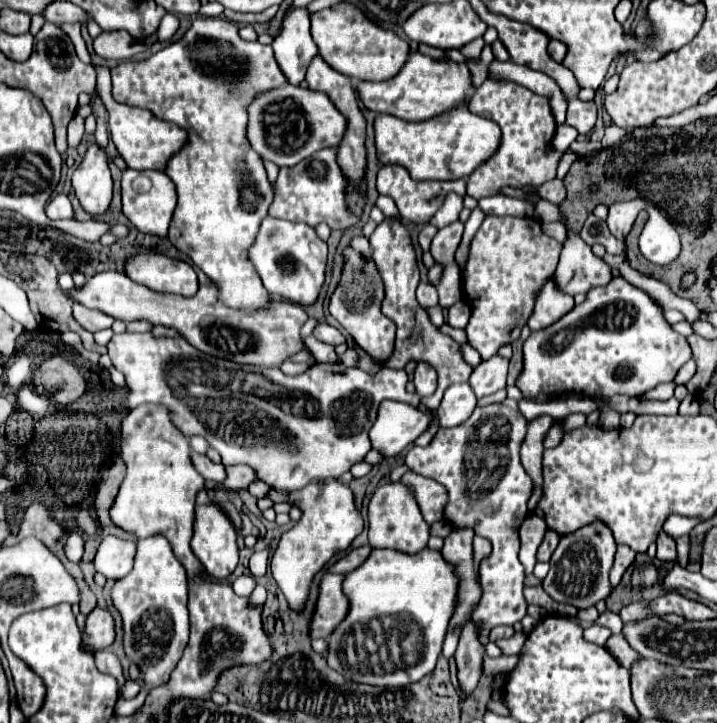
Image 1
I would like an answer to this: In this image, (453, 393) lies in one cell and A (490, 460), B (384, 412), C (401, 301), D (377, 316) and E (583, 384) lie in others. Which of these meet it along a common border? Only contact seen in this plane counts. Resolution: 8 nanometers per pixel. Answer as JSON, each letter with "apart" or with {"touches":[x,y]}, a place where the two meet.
{"A":{"touches":[458,424]},"B":{"touches":[436,417]},"C":{"touches":[445,391]},"D":"apart","E":"apart"}

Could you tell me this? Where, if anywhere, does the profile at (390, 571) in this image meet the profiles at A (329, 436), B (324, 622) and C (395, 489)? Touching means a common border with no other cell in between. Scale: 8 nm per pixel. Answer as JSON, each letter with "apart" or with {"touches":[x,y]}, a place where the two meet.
{"A":"apart","B":{"touches":[347,611]},"C":{"touches":[399,550]}}

